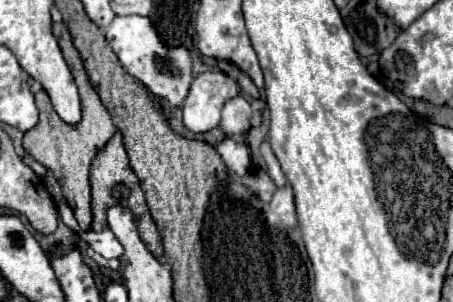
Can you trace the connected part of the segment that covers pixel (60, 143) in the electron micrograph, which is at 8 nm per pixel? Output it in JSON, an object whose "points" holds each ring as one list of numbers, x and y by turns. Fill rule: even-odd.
{"points":[[64,22,54,24,54,36,62,48,64,60,68,62,72,76,76,80,76,86,80,90,80,100,82,100,82,120,78,124,66,124,60,120,60,116,56,114,56,110,50,110,48,114,42,114,42,102,36,102,36,106,40,108,40,122,28,130,24,134,24,150,34,156,36,162,40,162,42,166,50,168,54,172,54,176,58,178,60,186,62,186,62,194,64,200,70,204,70,208,76,214,76,220,80,224,82,230,90,230,92,228,92,194,90,194,90,164,96,158,96,154,100,152,100,148,106,146,106,142,116,134,116,126,108,114,108,110,104,108,104,104,100,102,98,92,92,88,88,74,84,70,82,58,78,54,78,50,72,44,72,36,66,28]]}

